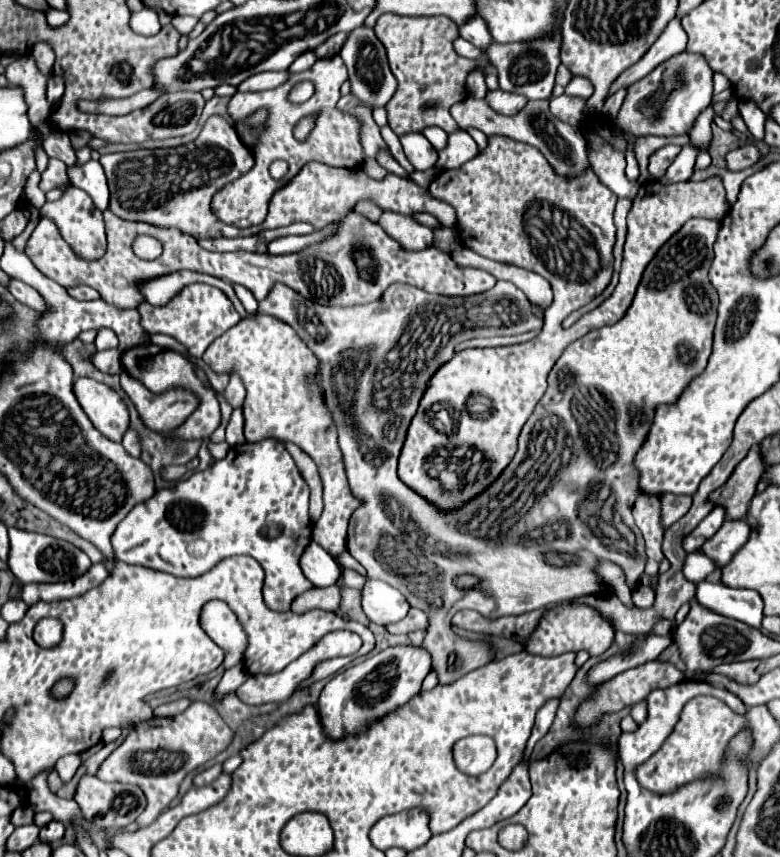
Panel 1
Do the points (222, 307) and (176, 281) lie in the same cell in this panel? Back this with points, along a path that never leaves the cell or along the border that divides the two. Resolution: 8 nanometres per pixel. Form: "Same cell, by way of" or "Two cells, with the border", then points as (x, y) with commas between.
Two cells, with the border (145, 301), (152, 303), (154, 306), (163, 306), (186, 286), (204, 283), (222, 290), (234, 305), (236, 312), (243, 319)

